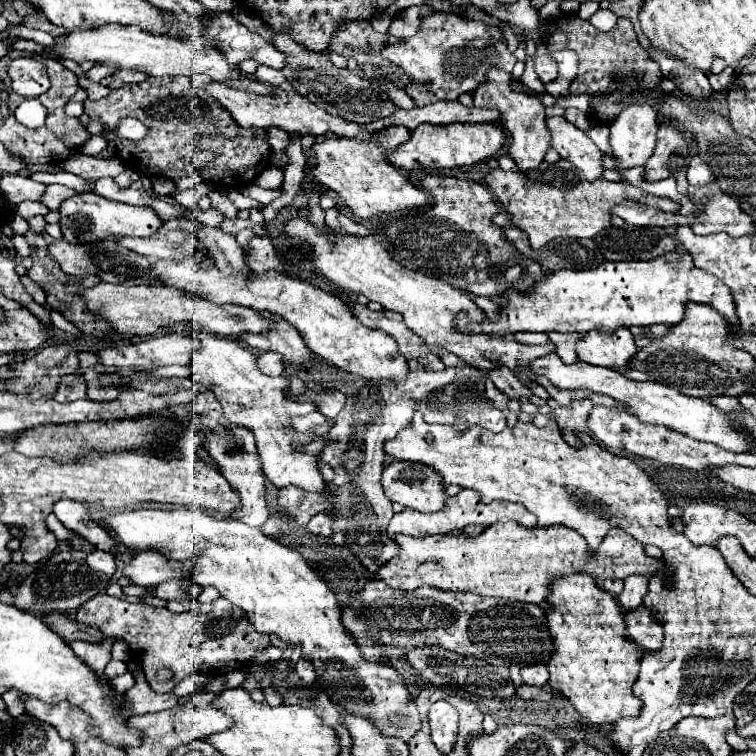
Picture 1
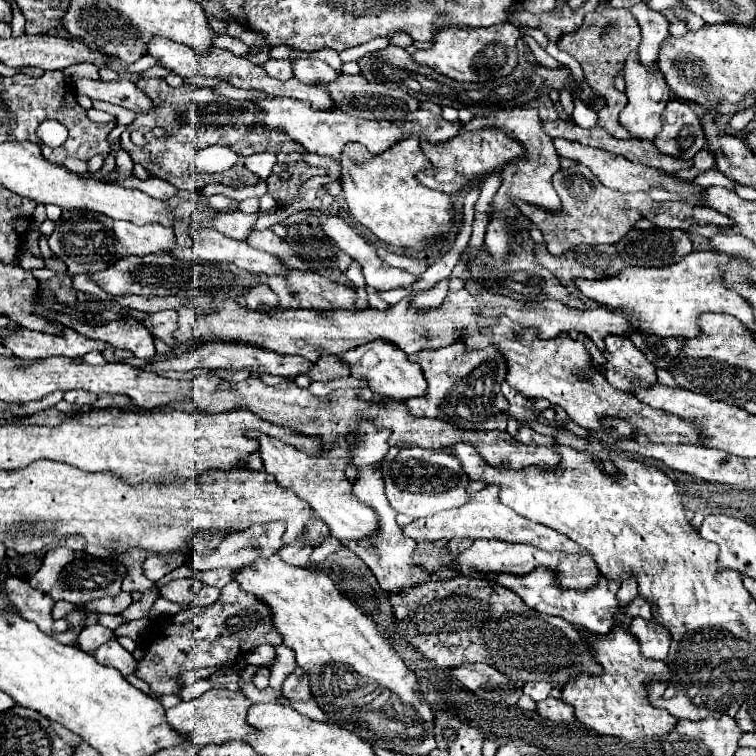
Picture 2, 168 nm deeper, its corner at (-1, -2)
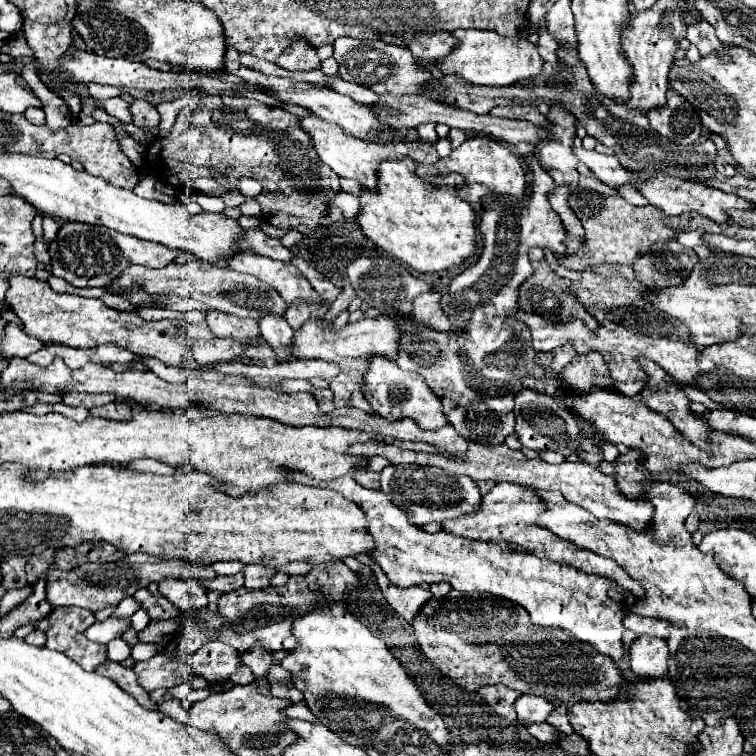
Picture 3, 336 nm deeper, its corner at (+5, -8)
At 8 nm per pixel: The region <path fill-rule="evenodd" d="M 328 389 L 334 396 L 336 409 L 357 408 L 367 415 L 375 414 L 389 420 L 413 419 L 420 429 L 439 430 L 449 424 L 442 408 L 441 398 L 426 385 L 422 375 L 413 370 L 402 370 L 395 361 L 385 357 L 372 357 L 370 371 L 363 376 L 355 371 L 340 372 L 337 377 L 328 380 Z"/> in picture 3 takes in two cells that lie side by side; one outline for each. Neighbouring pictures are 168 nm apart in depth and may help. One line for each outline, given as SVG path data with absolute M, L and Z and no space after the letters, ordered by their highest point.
M372 357L370 371L363 376L366 401L371 404L373 412L389 420L413 419L420 429L439 430L449 424L442 408L441 398L426 385L422 375L413 370L402 370L395 361L385 357Z
M355 371L340 372L337 377L328 380L328 389L334 396L336 409L357 408L367 415L375 416L371 404L366 401L364 394L363 374Z

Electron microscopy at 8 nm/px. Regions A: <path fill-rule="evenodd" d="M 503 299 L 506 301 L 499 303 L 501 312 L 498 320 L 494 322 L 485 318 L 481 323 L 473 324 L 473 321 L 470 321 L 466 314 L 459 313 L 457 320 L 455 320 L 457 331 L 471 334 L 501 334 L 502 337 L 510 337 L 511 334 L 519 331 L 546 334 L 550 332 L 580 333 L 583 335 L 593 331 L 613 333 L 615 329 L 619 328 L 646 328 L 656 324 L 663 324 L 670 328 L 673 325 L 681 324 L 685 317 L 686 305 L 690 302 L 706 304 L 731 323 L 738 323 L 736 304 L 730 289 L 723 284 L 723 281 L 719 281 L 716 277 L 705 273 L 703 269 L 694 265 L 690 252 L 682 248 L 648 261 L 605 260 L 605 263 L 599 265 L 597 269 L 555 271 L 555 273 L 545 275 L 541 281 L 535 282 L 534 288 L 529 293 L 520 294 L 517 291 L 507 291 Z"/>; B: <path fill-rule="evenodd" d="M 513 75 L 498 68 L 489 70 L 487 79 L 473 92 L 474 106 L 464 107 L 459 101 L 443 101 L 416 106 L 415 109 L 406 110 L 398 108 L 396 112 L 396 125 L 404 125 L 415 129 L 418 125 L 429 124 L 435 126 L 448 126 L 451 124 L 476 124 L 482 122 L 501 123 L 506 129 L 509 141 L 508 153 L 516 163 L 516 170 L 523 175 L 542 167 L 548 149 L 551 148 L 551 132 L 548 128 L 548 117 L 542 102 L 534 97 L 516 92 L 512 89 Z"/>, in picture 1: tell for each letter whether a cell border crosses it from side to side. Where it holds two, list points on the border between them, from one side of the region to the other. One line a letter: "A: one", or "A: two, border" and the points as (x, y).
A: one
B: two, border (474, 106), (493, 109), (497, 113), (498, 120)

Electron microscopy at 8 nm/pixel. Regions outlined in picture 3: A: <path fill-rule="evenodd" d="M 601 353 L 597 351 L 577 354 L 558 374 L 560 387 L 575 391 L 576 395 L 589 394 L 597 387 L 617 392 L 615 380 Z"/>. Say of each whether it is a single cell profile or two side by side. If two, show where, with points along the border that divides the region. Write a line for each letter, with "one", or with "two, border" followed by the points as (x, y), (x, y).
A: one

